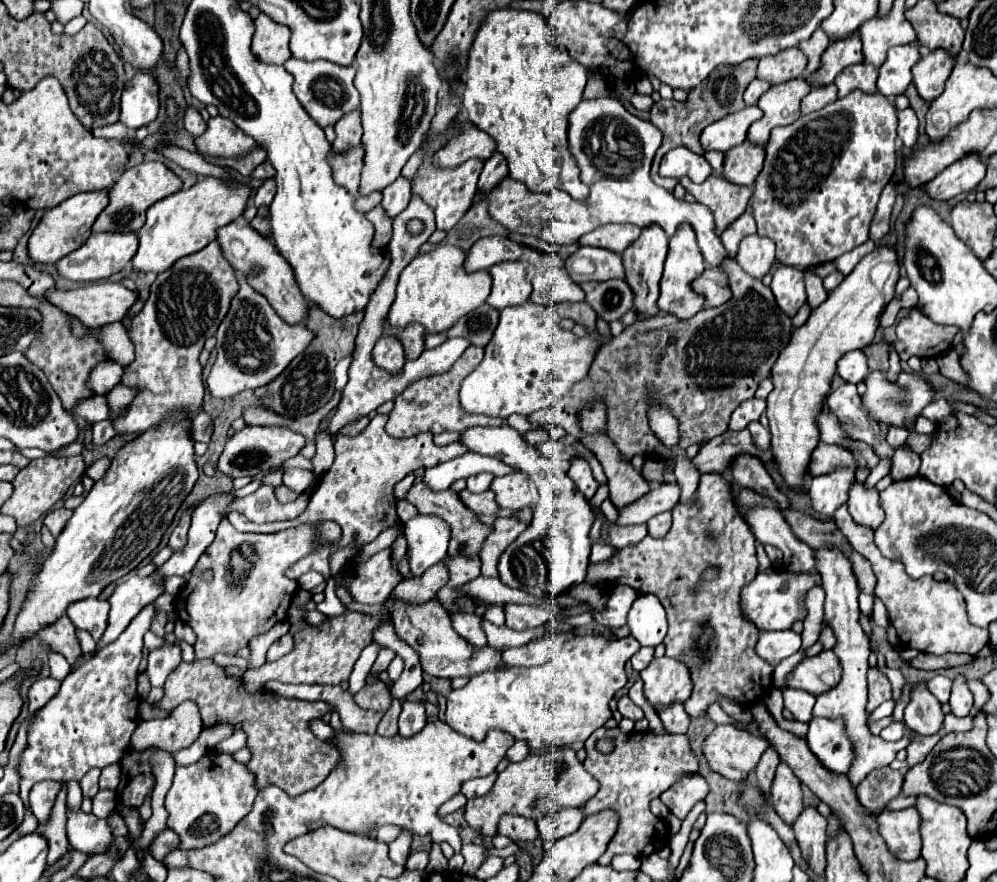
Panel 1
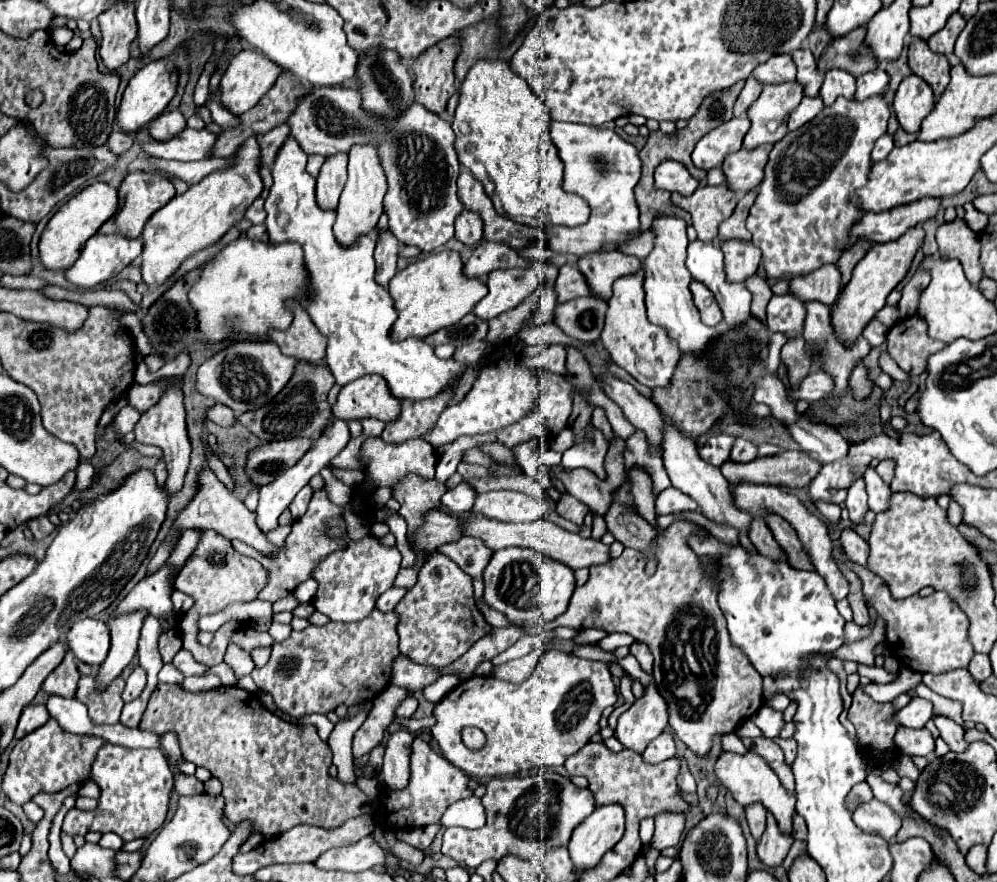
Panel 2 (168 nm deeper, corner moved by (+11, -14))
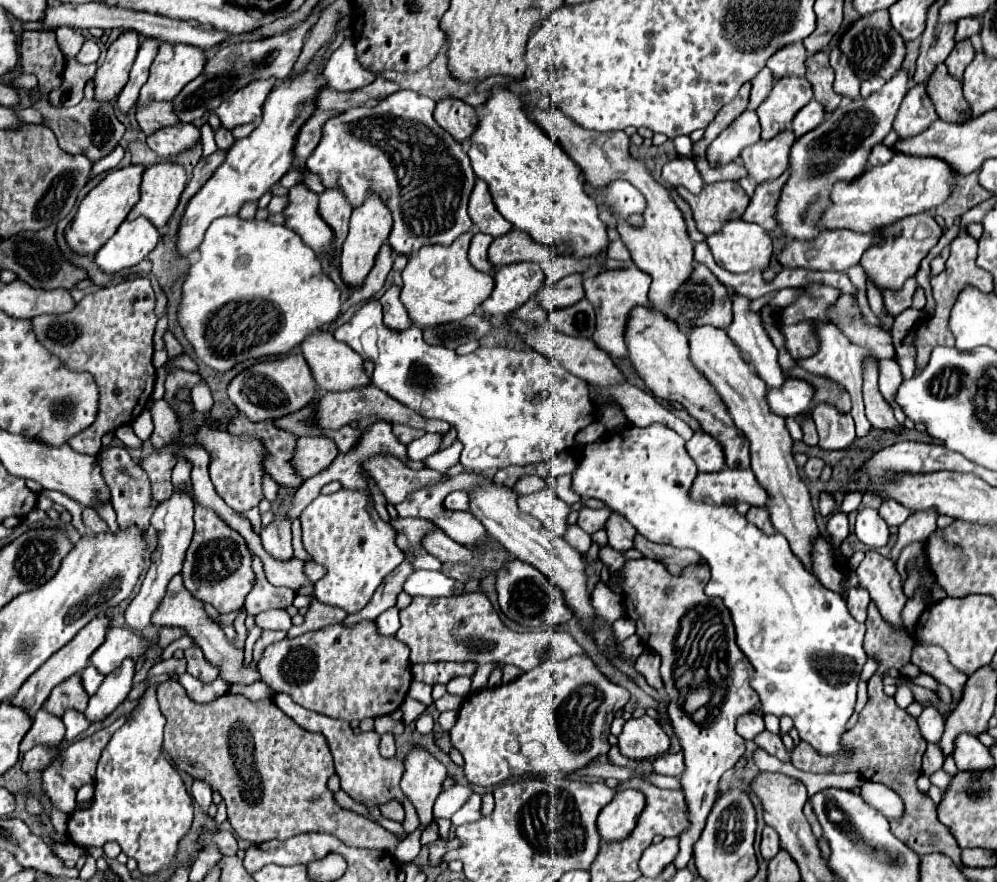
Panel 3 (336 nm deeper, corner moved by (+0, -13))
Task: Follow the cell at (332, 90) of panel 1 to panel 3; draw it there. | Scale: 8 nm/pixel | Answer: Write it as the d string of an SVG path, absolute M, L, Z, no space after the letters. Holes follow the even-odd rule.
M398 91L374 109L350 109L324 125L320 145L306 161L308 171L320 175L326 189L340 189L352 207L360 207L370 193L382 199L394 217L388 245L396 255L412 255L424 245L448 245L472 227L466 209L476 175L464 147L434 121L434 107L436 103L432 99L416 91Z

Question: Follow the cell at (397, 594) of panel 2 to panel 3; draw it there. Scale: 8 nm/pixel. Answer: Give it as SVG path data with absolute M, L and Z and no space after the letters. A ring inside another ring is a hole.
M392 607L390 611L384 611L384 613L376 619L376 627L378 627L378 633L380 633L380 635L384 635L384 637L394 635L394 633L400 629L398 609L396 609L396 607Z

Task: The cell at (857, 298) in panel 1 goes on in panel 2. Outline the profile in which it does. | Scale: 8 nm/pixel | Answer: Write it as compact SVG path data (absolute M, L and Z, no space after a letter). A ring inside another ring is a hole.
M913 226L907 234L903 234L897 240L885 242L885 244L875 244L863 256L863 260L855 266L849 284L841 290L839 300L835 300L833 306L831 306L831 326L835 330L833 334L835 334L837 342L843 348L851 348L857 342L857 338L863 334L865 326L885 306L885 298L905 278L917 248L923 244L923 238L925 238L923 228L921 226Z

